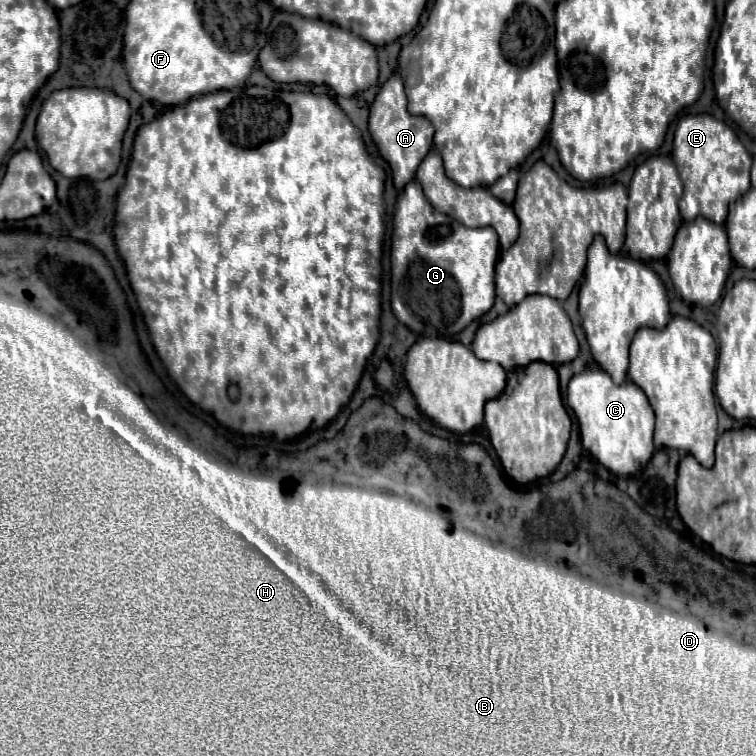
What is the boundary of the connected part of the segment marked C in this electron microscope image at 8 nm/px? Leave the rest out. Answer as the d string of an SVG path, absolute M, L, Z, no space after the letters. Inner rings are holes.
M584 370L570 380L566 402L576 412L576 418L580 424L582 446L610 472L618 476L632 476L632 474L638 474L646 466L646 462L652 458L654 454L654 442L652 442L654 412L648 404L646 394L642 392L642 388L634 386L634 382L624 382L622 386L618 386L612 382L612 378L604 370Z

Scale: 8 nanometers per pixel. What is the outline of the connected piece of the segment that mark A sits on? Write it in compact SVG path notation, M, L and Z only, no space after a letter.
M394 72L382 90L376 94L376 100L370 108L370 120L368 120L368 130L372 134L372 140L376 142L382 158L390 164L392 168L392 178L394 186L398 192L404 190L404 186L416 176L416 170L424 156L432 148L432 138L434 138L434 126L430 124L428 118L424 116L412 116L406 110L406 94L404 94L404 84L398 72Z

